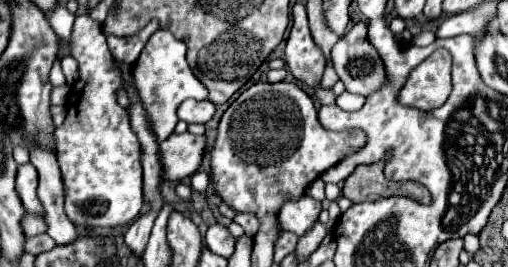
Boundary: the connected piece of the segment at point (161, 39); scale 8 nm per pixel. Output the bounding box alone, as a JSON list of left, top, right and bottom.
[133,28,207,142]

